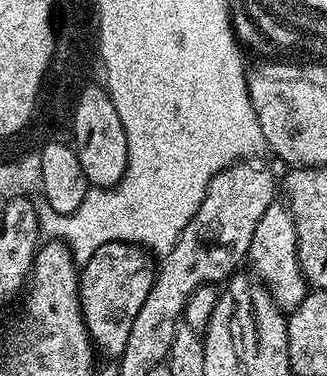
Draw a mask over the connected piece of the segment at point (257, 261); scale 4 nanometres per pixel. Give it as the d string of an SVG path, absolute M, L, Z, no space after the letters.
M276 200L267 208L264 216L260 216L260 224L256 224L256 233L252 235L248 258L251 263L254 261L253 273L269 290L274 303L283 312L294 310L306 298L308 287L298 259L296 224L285 201Z

